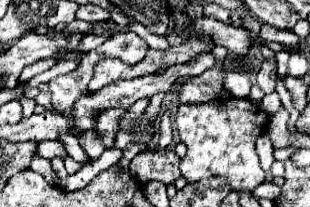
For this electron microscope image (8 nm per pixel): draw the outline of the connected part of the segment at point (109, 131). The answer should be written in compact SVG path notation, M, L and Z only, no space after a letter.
M123 105L109 107L109 109L95 113L93 133L101 139L105 149L115 145L115 135L121 131L121 117L125 117L127 113L129 113L129 109L125 109Z

